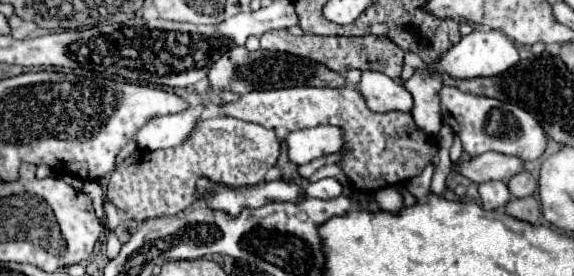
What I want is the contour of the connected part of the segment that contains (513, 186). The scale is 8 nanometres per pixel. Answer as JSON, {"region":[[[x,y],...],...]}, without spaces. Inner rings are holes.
{"region":[[[521,171],[521,173],[513,175],[513,179],[507,181],[507,187],[513,197],[529,197],[529,195],[533,195],[537,183],[527,171]]]}

